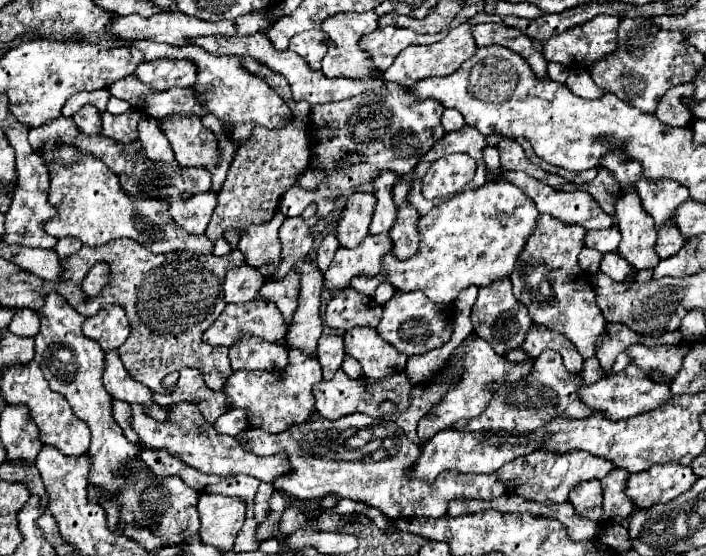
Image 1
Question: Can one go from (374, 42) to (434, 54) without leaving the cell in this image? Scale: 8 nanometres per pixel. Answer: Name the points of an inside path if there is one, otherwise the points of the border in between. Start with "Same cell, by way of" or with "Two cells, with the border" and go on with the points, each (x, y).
Two cells, with the border (381, 73), (384, 73), (394, 63), (394, 60), (398, 57), (398, 54), (401, 54), (402, 50), (405, 50), (408, 46), (433, 44)

